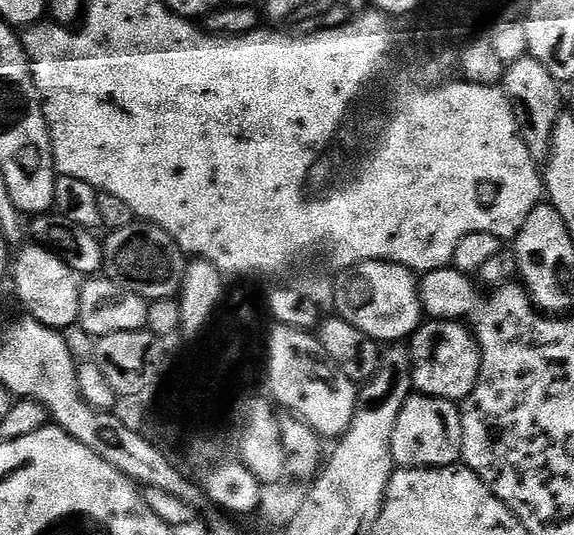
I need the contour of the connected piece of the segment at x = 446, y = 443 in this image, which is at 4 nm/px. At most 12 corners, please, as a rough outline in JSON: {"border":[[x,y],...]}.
{"border":[[413,395],[394,423],[401,469],[462,457],[462,409]]}

